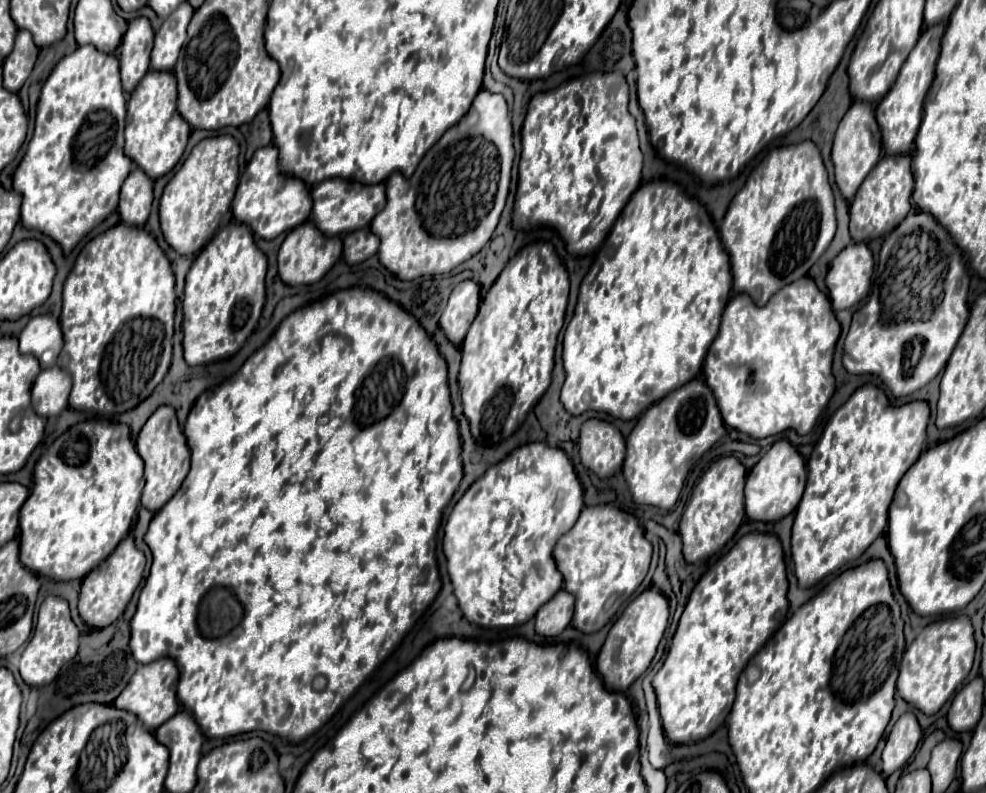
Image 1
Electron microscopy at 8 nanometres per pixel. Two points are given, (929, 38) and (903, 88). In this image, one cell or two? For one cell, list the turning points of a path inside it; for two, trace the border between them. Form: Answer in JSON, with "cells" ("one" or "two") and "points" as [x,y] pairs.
{"cells":"one","points":[[917,56]]}

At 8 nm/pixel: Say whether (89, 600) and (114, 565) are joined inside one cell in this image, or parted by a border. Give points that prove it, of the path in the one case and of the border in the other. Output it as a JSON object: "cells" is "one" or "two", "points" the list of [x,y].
{"cells":"one","points":[[86,589]]}

